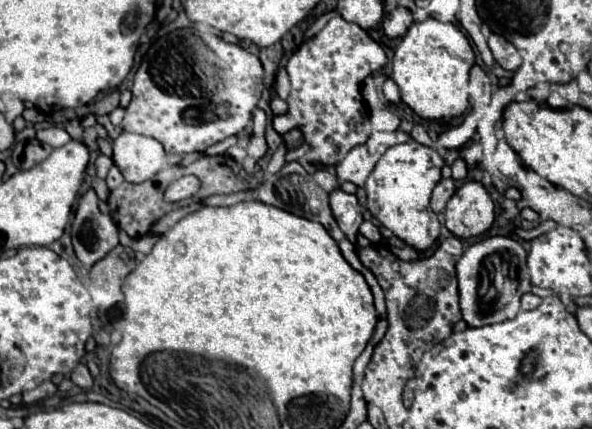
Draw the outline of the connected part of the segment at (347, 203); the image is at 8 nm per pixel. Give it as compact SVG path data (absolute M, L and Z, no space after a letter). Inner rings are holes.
M334 190L330 194L330 206L334 212L334 218L338 220L340 230L346 234L346 238L356 244L356 236L358 236L358 228L362 224L362 208L360 202L354 194L346 194L344 190Z

